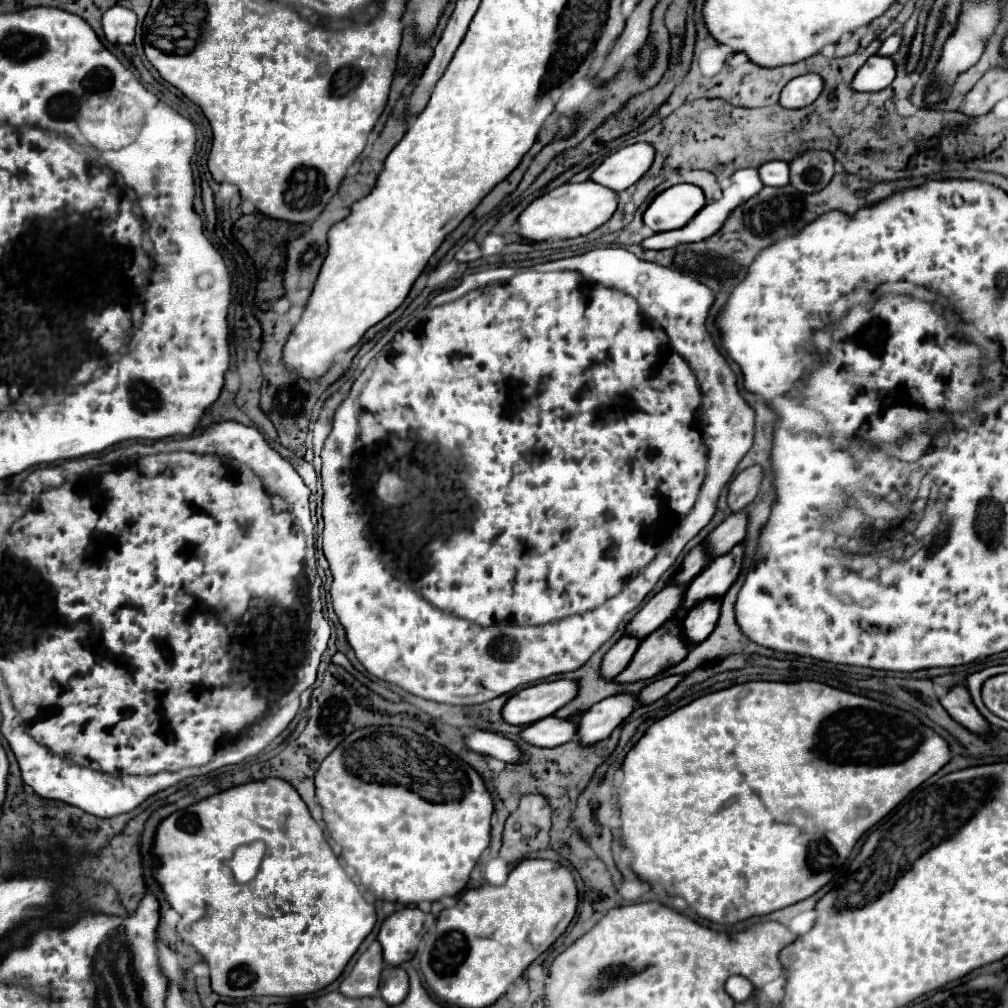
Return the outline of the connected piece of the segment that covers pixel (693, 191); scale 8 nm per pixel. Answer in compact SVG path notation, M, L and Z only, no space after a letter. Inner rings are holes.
M674 185L662 191L644 211L644 223L654 231L670 231L684 227L702 207L706 197L696 185Z

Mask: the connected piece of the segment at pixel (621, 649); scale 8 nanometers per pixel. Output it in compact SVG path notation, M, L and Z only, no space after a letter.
M624 635L624 637L606 653L606 657L604 657L604 661L602 661L602 675L612 675L612 677L620 675L620 673L626 669L626 665L630 663L632 655L636 653L638 645L640 645L640 639L638 639L638 637Z

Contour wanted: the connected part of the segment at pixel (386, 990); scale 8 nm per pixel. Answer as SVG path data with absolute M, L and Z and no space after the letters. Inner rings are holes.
M384 967L382 975L382 987L380 987L380 997L386 1001L386 1005L396 1005L402 1003L402 999L408 995L408 973L402 967Z

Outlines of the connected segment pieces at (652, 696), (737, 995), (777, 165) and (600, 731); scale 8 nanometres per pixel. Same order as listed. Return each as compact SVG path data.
M670 675L670 677L662 677L662 679L650 683L650 685L638 695L640 703L654 703L656 699L664 697L666 693L670 693L682 679L684 679L684 675Z
M738 975L728 977L724 987L726 987L726 993L728 993L736 1003L744 1003L744 1001L748 1001L750 995L752 995L752 991L754 991L754 985L752 985L748 979L738 977Z
M768 161L760 169L760 179L770 187L786 187L790 183L790 167L784 161Z
M618 693L610 699L602 699L580 717L580 743L598 743L606 739L638 707L640 703L632 693Z

